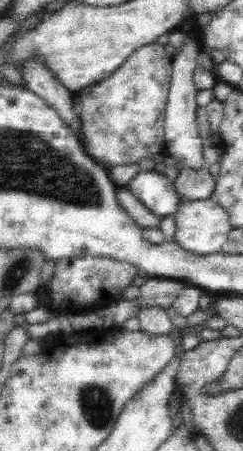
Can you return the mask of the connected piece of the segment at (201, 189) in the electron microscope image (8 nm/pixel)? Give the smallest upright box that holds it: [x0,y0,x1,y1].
[174,161,217,200]

